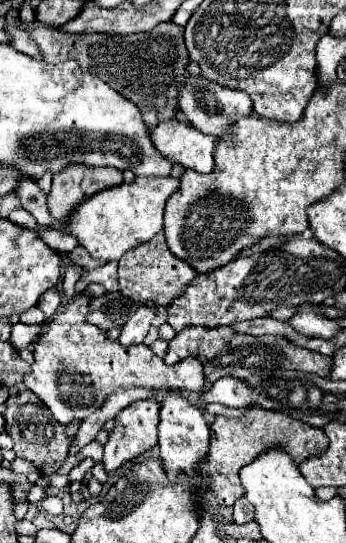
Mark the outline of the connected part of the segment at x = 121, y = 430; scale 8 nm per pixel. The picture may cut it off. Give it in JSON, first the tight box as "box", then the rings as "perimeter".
{"box":[103,399,159,473],"perimeter":[[[155,399],[137,401],[115,415],[115,429],[109,431],[109,439],[103,445],[103,467],[107,473],[119,469],[129,459],[141,455],[157,443],[157,423],[159,423],[159,403]]]}

